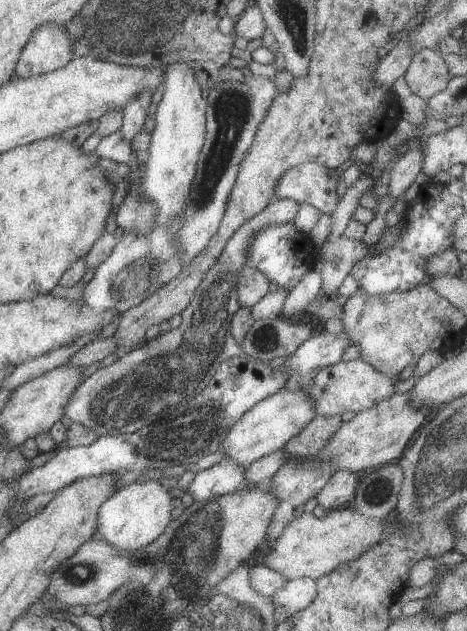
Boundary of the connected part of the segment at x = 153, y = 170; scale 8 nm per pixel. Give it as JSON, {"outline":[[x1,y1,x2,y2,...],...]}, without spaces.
{"outline":[[173,62,164,66,165,91,155,113,156,127,150,142,150,157,142,170,142,199,153,201,158,208,156,226,145,237,125,233,113,252,96,269,84,288,80,300,95,312,115,309,120,314,141,304,165,283,173,280,185,263,182,262,174,238,181,228,182,212,196,175,196,166,206,135,208,100,194,70,187,63]]}

